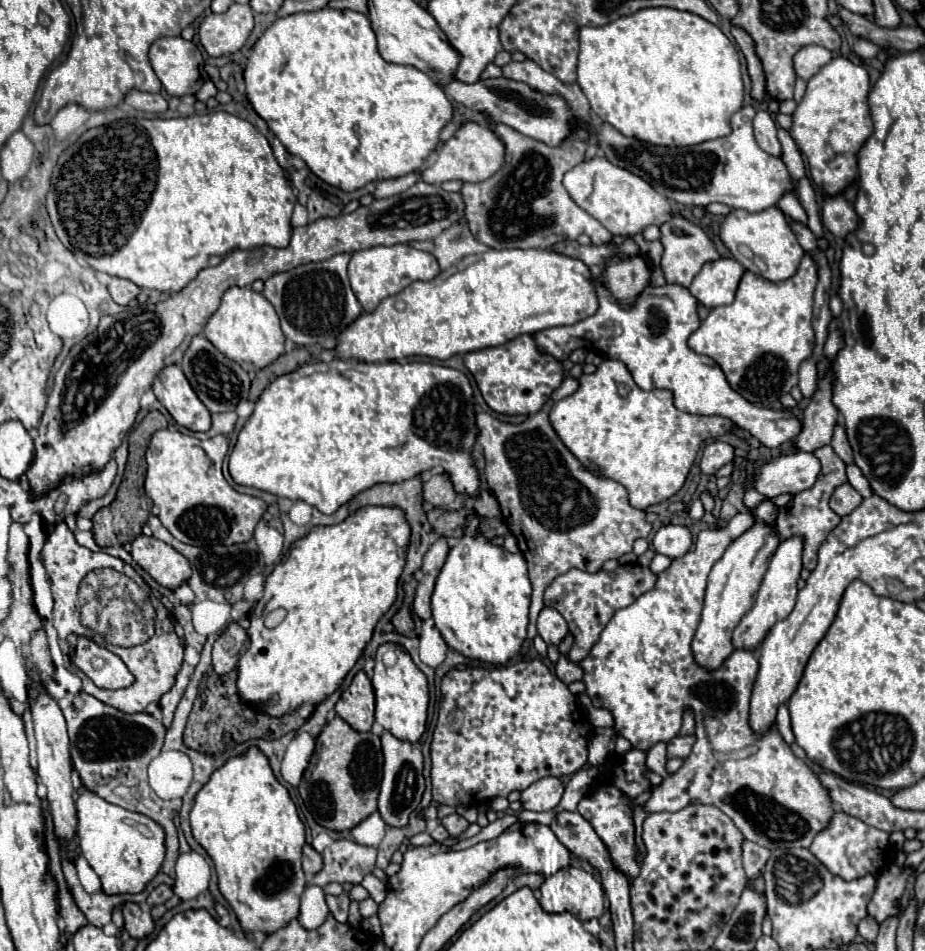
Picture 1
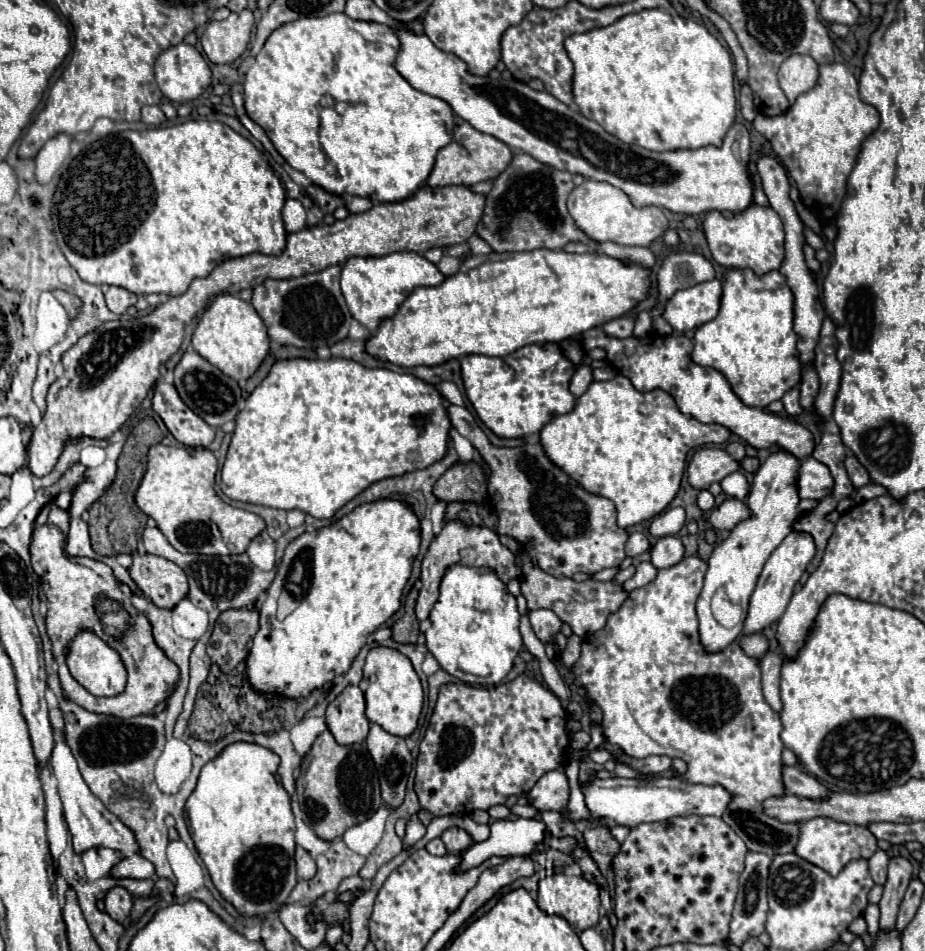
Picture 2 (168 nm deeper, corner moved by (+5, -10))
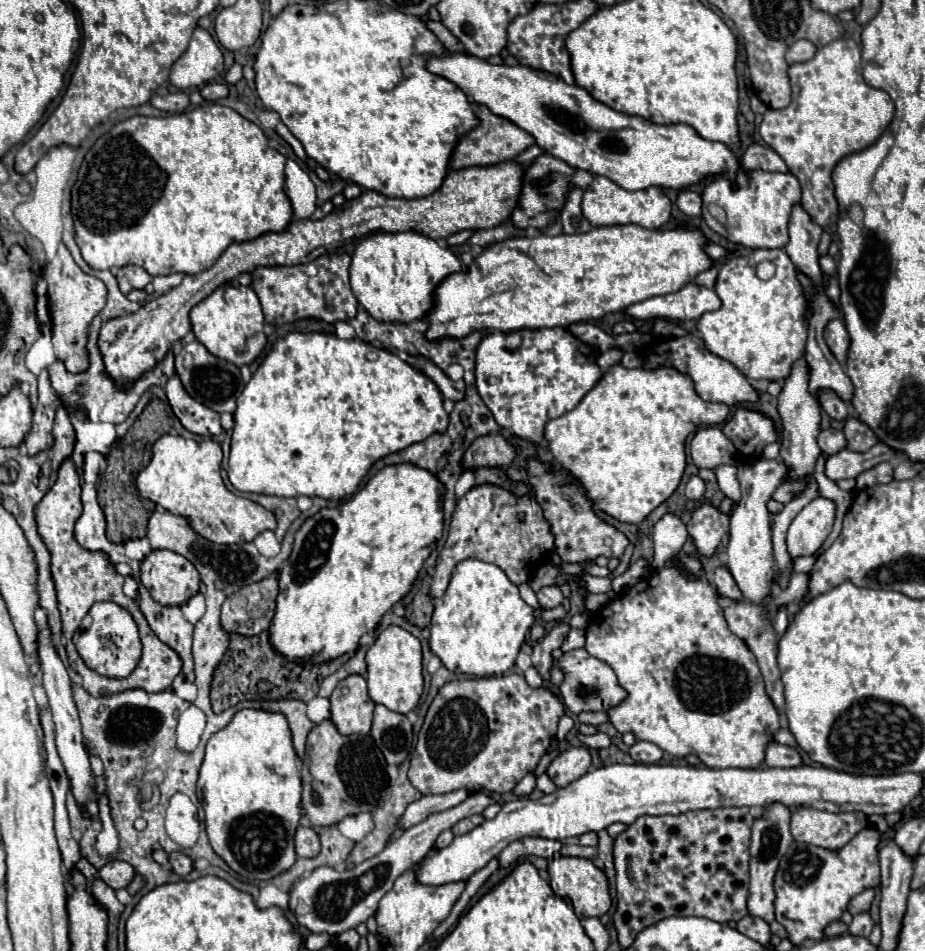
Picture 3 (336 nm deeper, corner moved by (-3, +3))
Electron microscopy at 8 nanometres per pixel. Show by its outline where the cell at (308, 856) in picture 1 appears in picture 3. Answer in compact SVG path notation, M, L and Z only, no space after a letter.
M298 827L296 831L296 855L312 859L320 853L320 839L312 827Z

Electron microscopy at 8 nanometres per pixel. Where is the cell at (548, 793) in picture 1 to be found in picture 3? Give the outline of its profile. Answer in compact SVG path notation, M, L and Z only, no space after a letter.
M570 747L560 753L548 767L548 777L556 787L568 787L568 783L576 781L590 769L590 753L584 747Z

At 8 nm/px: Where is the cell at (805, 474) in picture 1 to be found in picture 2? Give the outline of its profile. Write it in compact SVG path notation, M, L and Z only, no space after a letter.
M804 458L800 460L800 480L798 480L798 492L802 498L824 498L832 492L834 478L826 464L818 462L816 458Z

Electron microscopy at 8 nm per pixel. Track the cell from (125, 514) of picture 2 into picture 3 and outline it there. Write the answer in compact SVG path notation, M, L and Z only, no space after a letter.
M152 399L148 407L142 411L142 415L136 419L136 423L128 429L122 443L112 445L110 455L106 457L106 469L102 473L102 481L98 487L98 499L100 507L108 519L106 535L112 543L126 543L130 539L140 539L146 535L146 523L150 515L154 513L154 503L140 497L136 489L136 477L138 473L150 463L152 459L152 445L158 437L166 435L172 429L170 417L164 409L164 403L160 399Z

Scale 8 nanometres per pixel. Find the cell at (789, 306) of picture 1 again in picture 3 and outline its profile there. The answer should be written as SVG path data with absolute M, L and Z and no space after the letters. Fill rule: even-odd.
M754 249L748 257L734 257L720 265L714 291L722 299L722 307L712 313L704 313L698 321L698 331L704 339L706 349L730 361L748 379L784 381L792 371L792 363L796 359L802 359L804 349L806 349L806 333L808 333L808 321L804 319L804 311L806 311L804 289L800 287L800 281L796 279L796 267L790 261L790 257L782 249ZM764 259L776 265L776 275L768 281L760 281L754 275L754 267Z

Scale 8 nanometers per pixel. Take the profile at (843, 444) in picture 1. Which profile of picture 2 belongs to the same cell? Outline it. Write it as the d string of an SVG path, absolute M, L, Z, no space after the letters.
M848 452L848 458L846 458L846 470L848 470L848 476L854 484L854 490L870 484L870 476L866 472L866 468L856 460L856 456L852 452Z

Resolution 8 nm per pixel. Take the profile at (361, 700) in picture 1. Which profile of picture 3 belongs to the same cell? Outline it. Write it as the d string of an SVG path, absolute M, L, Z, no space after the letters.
M348 675L330 695L332 721L342 735L368 733L372 725L374 701L368 695L362 675Z

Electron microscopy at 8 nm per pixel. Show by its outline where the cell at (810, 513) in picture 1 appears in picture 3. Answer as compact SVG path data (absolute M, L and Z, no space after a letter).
M854 417L846 419L842 431L846 435L846 449L850 451L868 451L872 445L878 443L874 433Z

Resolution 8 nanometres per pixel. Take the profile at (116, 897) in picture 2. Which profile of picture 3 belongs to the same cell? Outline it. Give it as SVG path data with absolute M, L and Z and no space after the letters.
M110 861L98 873L100 873L100 879L108 883L114 891L126 889L134 879L134 867L124 861Z

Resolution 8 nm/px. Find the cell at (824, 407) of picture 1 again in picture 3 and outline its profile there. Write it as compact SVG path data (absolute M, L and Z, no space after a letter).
M838 317L838 319L832 319L826 329L824 329L824 339L832 351L832 355L844 363L846 361L846 353L848 353L848 347L850 347L850 339L848 339L848 331L844 327L844 319Z

